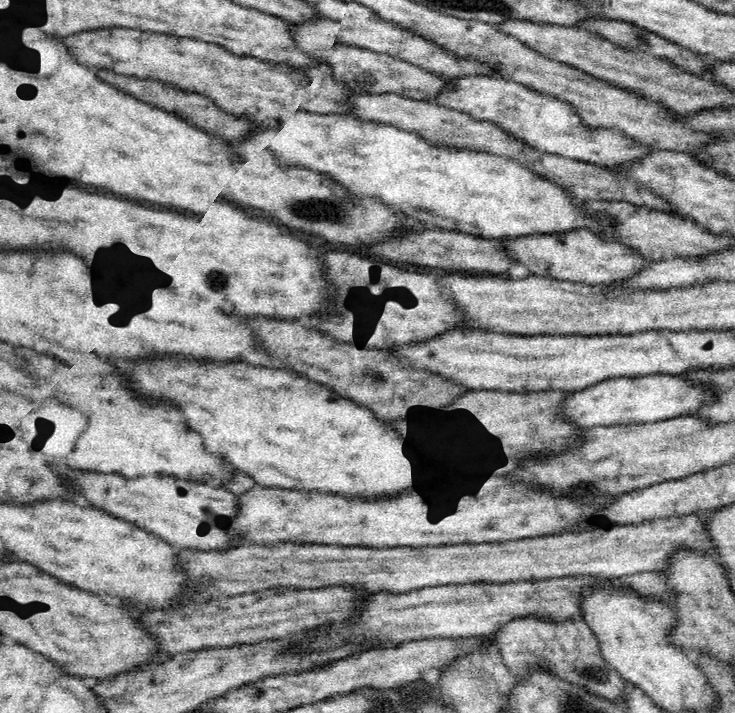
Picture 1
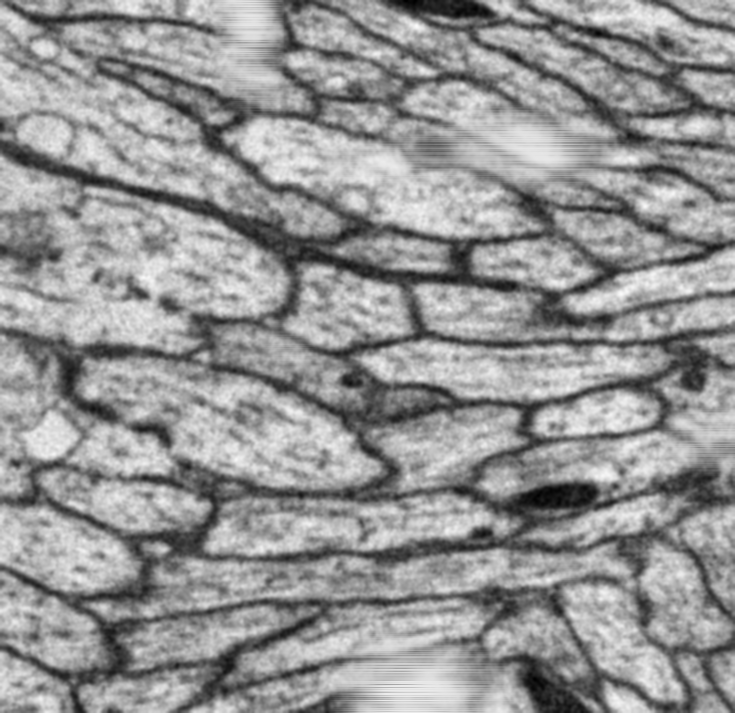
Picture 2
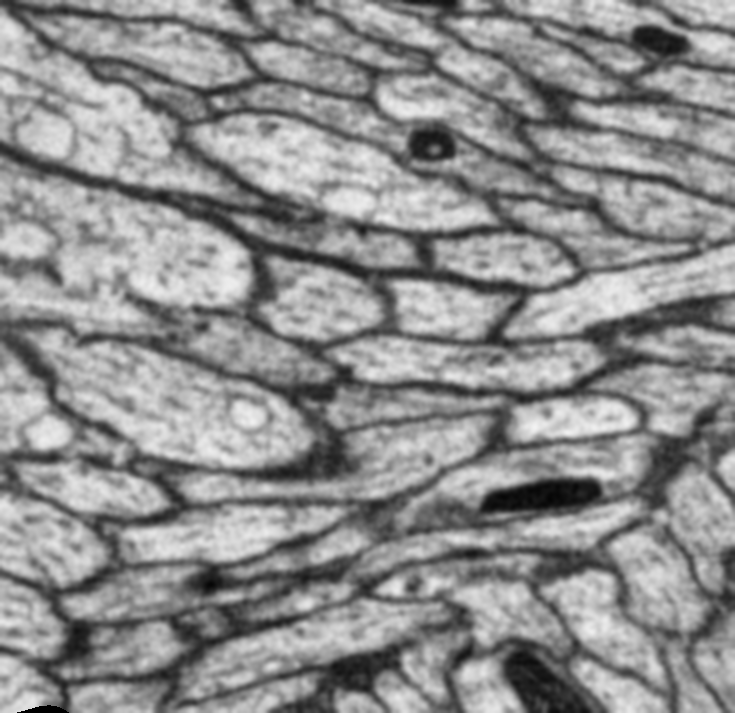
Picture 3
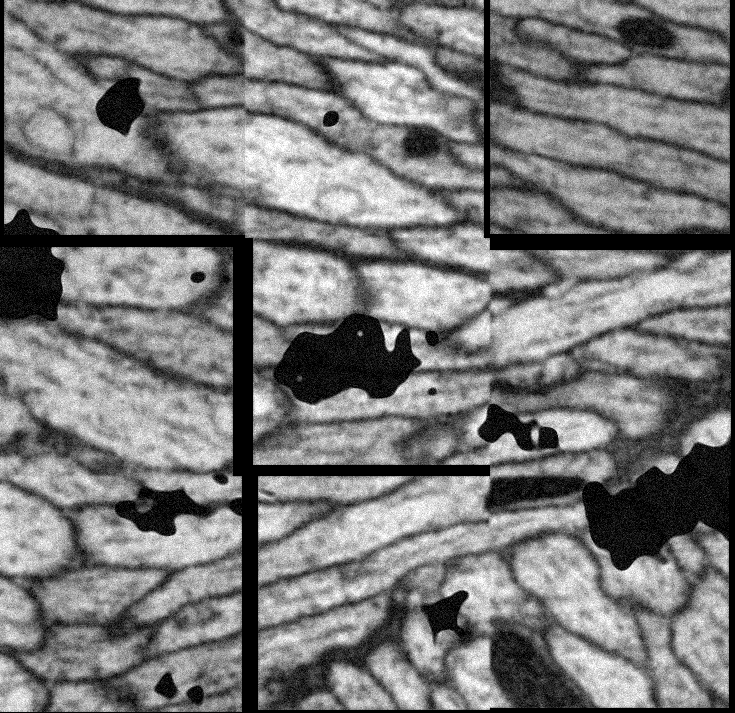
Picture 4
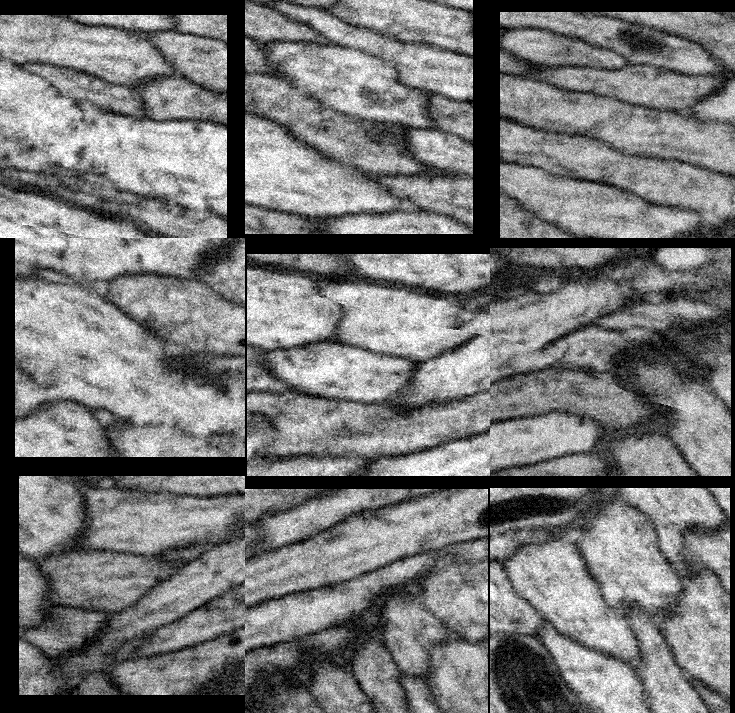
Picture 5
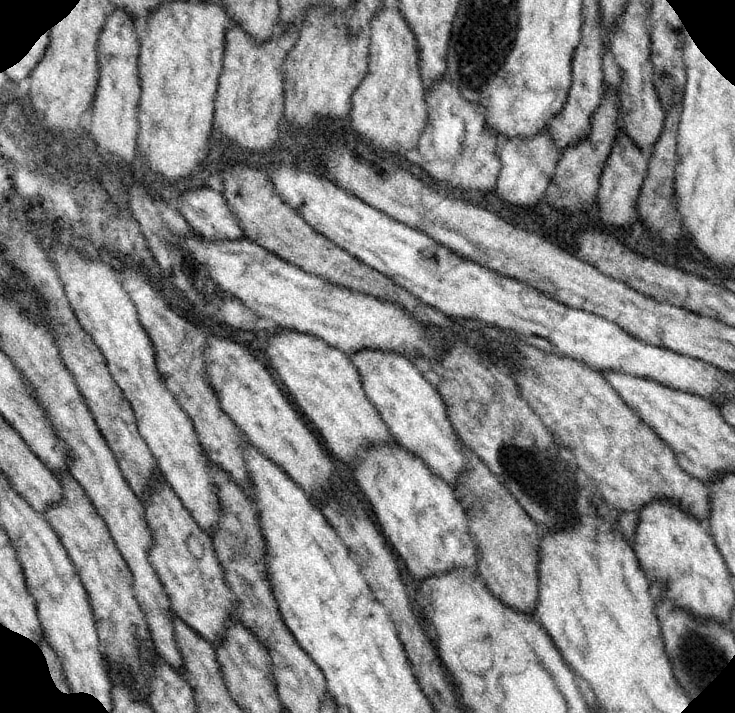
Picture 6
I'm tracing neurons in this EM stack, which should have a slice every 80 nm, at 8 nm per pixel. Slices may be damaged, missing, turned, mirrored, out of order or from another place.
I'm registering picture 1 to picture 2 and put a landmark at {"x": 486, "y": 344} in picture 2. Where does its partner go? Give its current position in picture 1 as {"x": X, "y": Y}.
{"x": 494, "y": 334}

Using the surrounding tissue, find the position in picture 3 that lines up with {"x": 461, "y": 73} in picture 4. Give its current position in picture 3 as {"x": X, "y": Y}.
{"x": 468, "y": 73}

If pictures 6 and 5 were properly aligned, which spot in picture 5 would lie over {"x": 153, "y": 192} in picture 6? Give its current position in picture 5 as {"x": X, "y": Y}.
{"x": 621, "y": 324}

